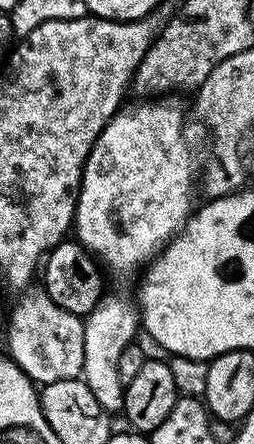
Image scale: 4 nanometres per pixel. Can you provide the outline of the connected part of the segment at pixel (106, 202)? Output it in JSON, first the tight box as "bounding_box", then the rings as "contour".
{"bounding_box":[74,100,198,278],"contour":[[[140,100],[137,106],[125,105],[117,110],[115,116],[104,125],[104,131],[96,137],[96,142],[92,146],[92,151],[88,153],[88,158],[84,161],[84,175],[80,177],[80,198],[76,201],[76,217],[74,219],[74,238],[79,242],[89,254],[95,256],[101,263],[108,265],[108,270],[112,274],[117,274],[120,278],[128,278],[131,274],[139,275],[151,263],[152,259],[172,241],[181,226],[188,221],[193,213],[192,193],[197,193],[198,186],[192,181],[198,178],[198,162],[192,155],[192,150],[188,147],[188,142],[184,139],[184,110],[172,100]]]}

